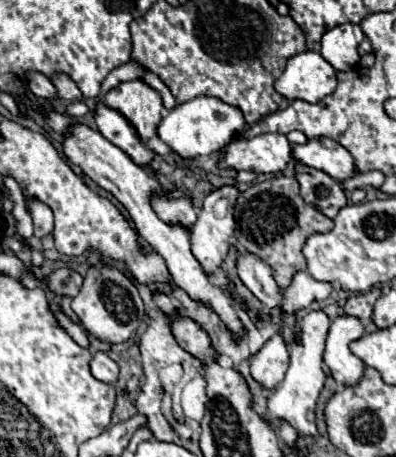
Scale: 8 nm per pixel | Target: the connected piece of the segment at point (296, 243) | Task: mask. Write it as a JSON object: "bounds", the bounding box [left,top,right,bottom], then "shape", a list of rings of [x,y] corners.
{"bounds":[234,175,334,289],"shape":[[[276,175],[262,183],[254,183],[250,189],[240,193],[234,207],[234,219],[236,241],[248,253],[258,255],[272,269],[272,275],[282,289],[284,285],[290,285],[292,273],[306,269],[306,259],[302,253],[306,239],[314,233],[328,233],[334,227],[332,219],[300,197],[296,179],[286,175]]]}

